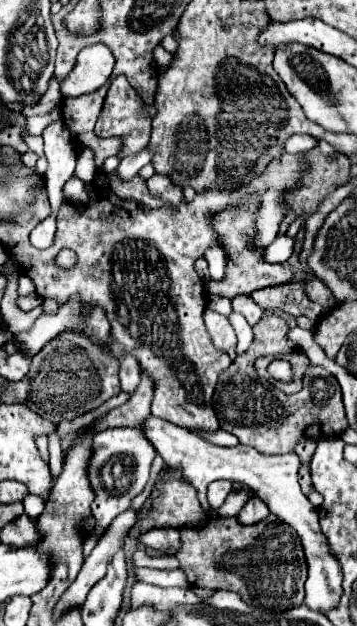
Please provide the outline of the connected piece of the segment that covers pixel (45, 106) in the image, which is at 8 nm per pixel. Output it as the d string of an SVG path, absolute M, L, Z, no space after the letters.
M52 77L50 87L48 87L46 95L42 97L42 101L40 101L38 105L30 107L24 115L26 115L26 117L30 117L30 115L42 115L42 113L52 111L52 109L54 109L56 105L60 105L60 103L62 103L62 95L60 95L60 91L58 91L58 81L56 81L56 77Z

